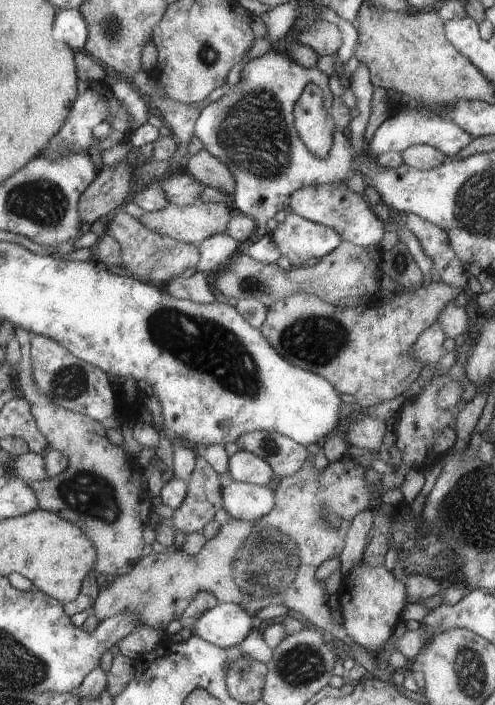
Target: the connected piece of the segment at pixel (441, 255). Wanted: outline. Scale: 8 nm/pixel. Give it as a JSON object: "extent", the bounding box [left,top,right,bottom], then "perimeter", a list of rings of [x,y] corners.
{"extent":[406,214,455,272],"perimeter":[[[416,214],[406,215],[408,230],[418,240],[424,255],[432,260],[434,268],[442,272],[450,260],[454,260],[455,251],[450,248],[452,244],[448,244],[448,232]]]}

